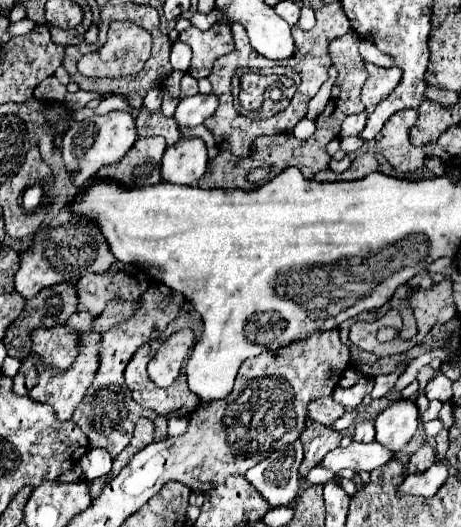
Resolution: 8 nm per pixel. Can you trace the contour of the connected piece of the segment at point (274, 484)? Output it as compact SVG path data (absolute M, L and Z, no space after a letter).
M296 439L284 445L272 457L264 459L256 467L246 471L246 479L260 491L270 509L290 505L298 497L300 475L298 467L302 463L302 443Z

